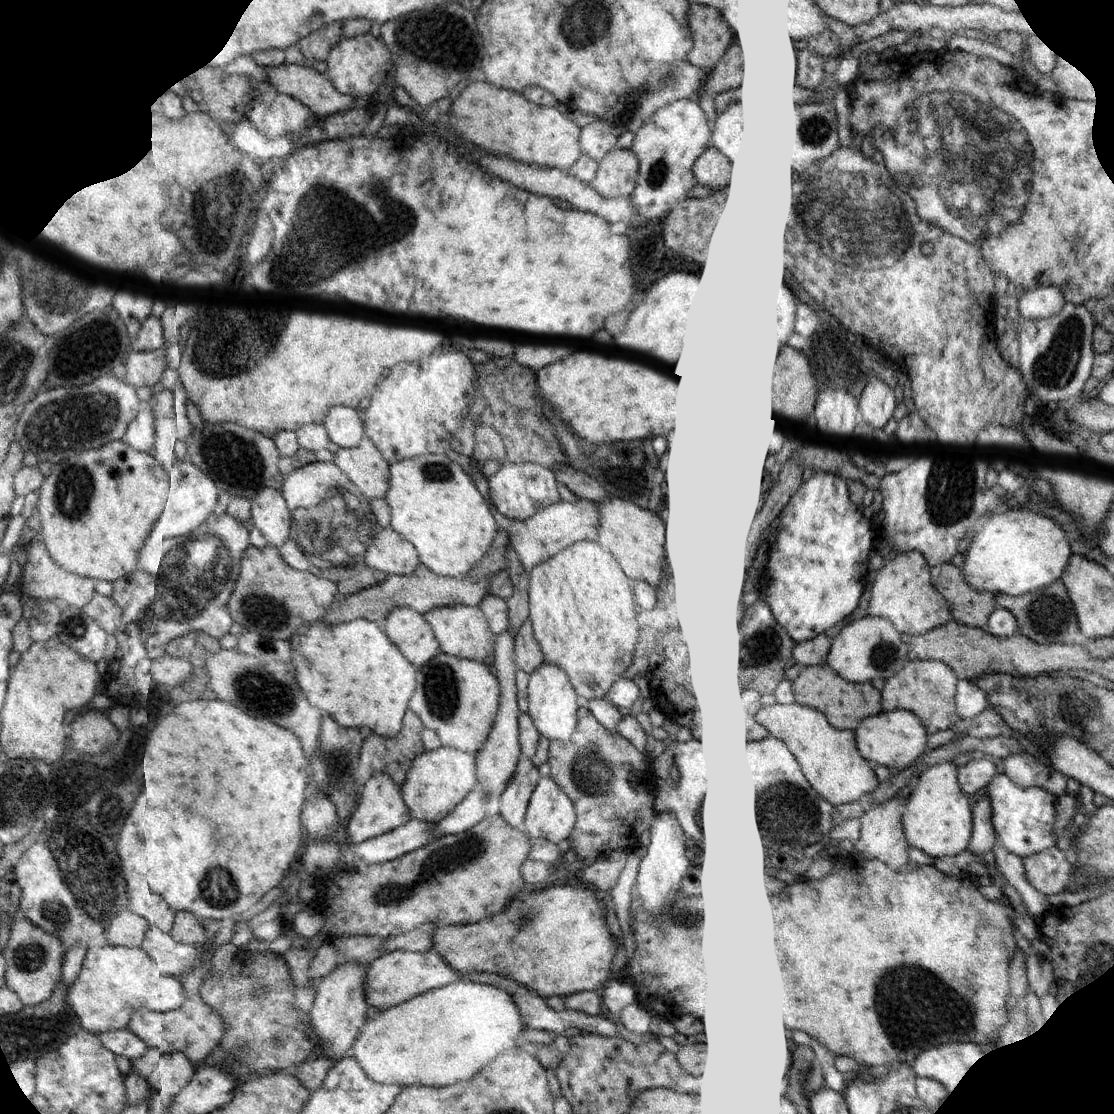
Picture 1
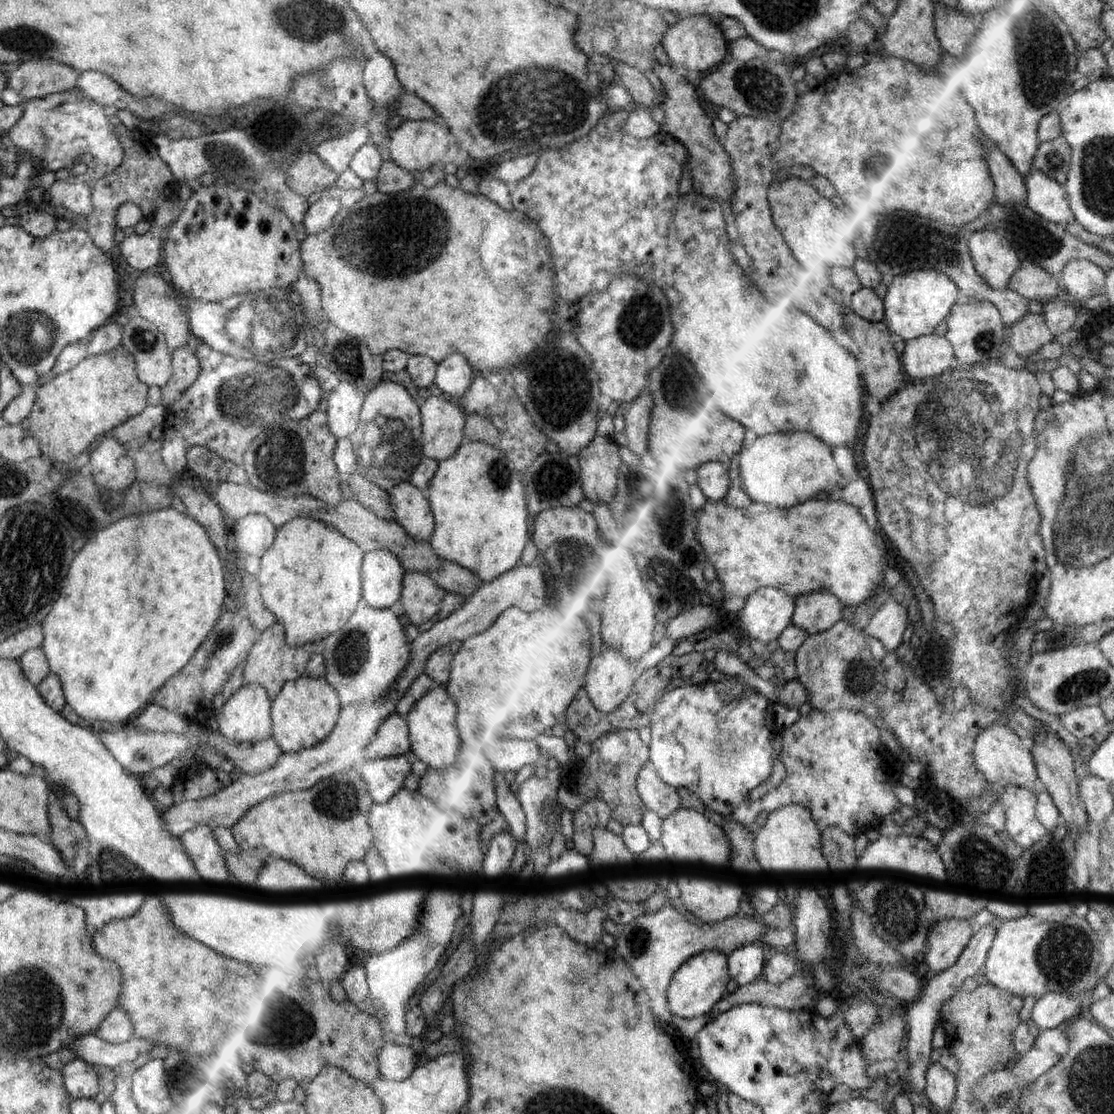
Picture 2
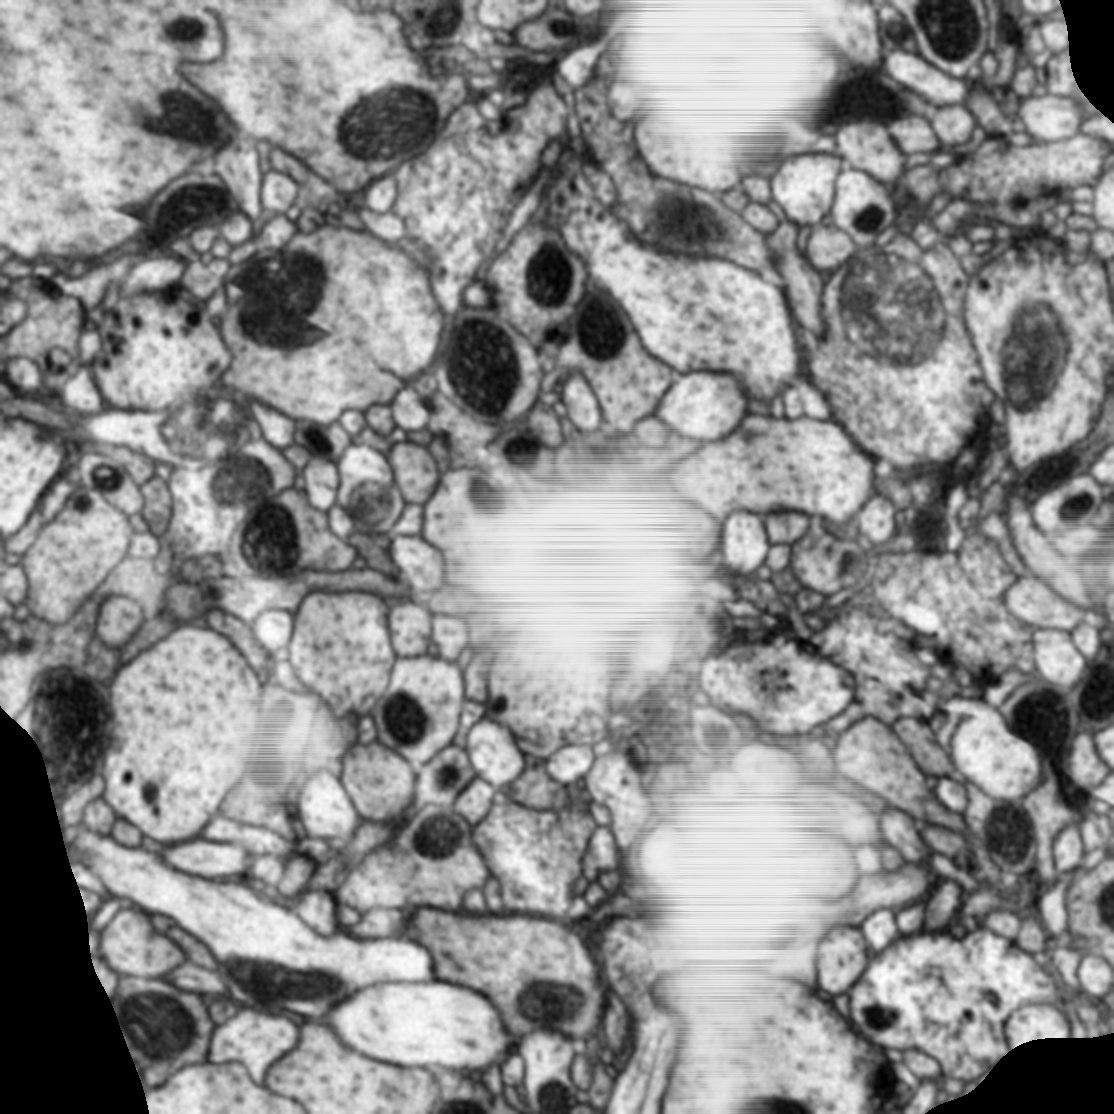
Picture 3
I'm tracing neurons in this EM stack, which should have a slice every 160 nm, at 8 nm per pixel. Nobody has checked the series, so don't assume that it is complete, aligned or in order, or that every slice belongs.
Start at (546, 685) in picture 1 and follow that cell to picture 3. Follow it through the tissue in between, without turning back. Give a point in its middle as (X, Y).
(492, 748)

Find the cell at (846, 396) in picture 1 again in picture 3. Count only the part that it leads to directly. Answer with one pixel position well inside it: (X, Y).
(787, 527)

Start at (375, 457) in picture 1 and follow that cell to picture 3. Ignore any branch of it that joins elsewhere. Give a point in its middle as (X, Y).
(415, 468)

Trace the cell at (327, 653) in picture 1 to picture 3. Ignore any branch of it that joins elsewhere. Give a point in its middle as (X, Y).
(341, 646)

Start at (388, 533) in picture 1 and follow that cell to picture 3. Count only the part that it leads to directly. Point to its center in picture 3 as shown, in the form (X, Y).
(422, 566)

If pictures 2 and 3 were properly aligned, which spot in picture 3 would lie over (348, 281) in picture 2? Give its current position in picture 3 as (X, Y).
(287, 356)

